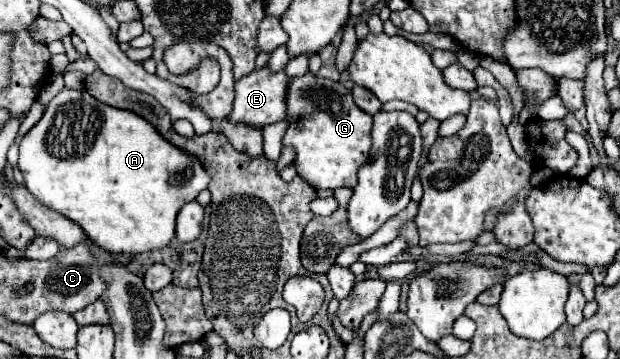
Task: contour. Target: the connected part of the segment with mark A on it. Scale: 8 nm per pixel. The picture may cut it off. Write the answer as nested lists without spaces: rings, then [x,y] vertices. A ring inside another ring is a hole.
[[[68,88],[52,98],[40,122],[22,138],[18,166],[36,198],[74,220],[112,254],[164,248],[174,236],[178,210],[208,186],[200,162],[164,142],[142,116],[96,102],[86,90]]]

